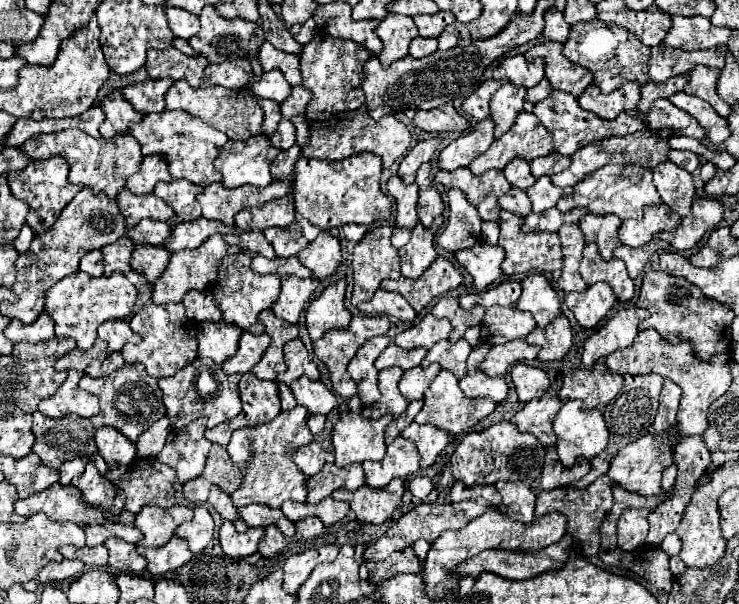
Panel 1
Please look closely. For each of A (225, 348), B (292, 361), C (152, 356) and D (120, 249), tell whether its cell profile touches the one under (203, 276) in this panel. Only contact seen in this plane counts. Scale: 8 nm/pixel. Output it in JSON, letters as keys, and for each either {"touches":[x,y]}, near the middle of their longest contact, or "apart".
{"A":"apart","B":"apart","C":{"touches":[166,302]},"D":"apart"}

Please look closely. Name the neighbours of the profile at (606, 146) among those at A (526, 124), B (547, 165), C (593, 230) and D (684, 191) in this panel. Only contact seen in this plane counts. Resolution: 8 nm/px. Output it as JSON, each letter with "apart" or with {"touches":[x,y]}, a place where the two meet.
{"A":"apart","B":{"touches":[562,170]},"C":"apart","D":{"touches":[660,163]}}

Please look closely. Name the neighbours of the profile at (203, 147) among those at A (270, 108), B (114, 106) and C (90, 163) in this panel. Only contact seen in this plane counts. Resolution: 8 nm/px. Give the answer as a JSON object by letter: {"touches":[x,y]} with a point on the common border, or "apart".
{"A":"apart","B":{"touches":[134,122]},"C":{"touches":[137,142]}}

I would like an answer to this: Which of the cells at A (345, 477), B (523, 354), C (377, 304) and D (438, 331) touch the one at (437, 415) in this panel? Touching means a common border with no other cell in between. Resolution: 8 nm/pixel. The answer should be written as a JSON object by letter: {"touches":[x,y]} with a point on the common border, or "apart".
{"A":"apart","B":"apart","C":"apart","D":"apart"}

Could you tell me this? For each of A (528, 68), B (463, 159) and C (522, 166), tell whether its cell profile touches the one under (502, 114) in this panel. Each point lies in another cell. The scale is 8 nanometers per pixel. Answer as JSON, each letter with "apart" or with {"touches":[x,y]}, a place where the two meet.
{"A":{"touches":[515,84]},"B":{"touches":[493,127]},"C":"apart"}

